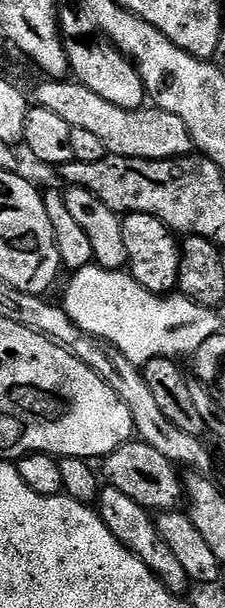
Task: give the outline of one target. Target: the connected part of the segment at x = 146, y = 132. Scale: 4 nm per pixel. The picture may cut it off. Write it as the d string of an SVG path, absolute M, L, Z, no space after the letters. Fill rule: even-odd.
M47 78L44 84L33 92L36 105L52 114L58 114L63 121L69 122L71 129L86 130L94 134L112 156L125 158L145 158L146 160L177 160L180 156L192 155L191 135L177 118L177 114L169 114L154 106L144 106L133 110L121 110L121 106L113 106L113 102L105 102L93 94L84 84L71 78Z

